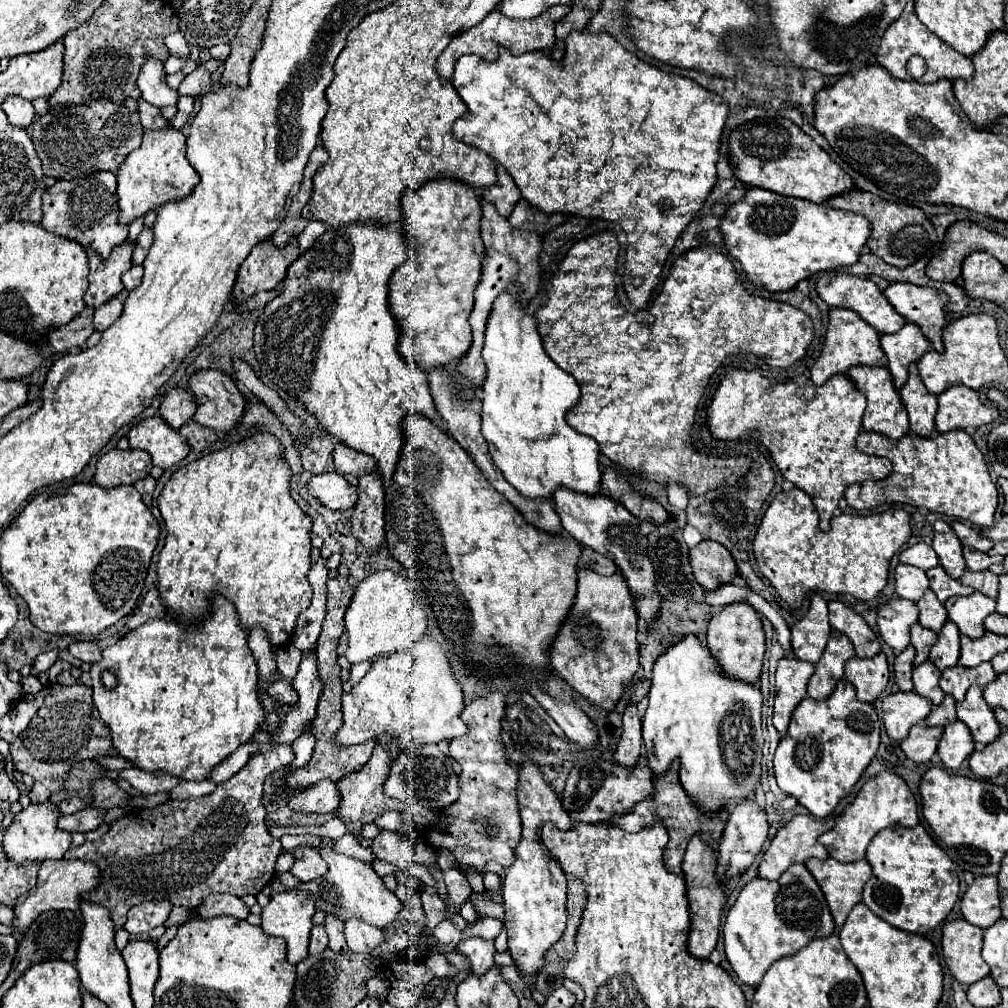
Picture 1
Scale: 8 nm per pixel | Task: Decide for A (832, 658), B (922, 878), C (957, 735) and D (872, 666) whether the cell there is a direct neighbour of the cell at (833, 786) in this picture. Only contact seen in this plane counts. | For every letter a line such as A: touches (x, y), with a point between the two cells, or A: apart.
A: touches (828, 694)
B: apart
C: apart
D: touches (855, 692)

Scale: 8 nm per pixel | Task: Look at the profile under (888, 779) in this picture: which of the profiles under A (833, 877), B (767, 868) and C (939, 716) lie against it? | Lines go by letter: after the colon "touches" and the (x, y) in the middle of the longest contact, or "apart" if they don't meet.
A: touches (845, 862)
B: touches (822, 834)
C: apart

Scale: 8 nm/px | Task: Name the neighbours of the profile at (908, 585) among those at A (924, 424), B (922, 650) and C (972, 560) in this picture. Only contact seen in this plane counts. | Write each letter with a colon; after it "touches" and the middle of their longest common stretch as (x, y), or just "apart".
A: apart
B: apart
C: apart

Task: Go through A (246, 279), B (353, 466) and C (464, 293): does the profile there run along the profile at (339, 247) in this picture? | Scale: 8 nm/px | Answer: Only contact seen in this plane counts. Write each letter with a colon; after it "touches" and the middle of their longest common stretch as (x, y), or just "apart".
A: touches (289, 267)
B: touches (359, 452)
C: touches (398, 325)

